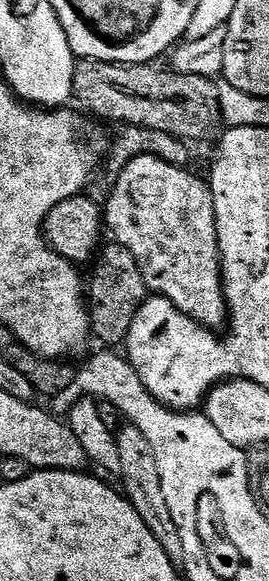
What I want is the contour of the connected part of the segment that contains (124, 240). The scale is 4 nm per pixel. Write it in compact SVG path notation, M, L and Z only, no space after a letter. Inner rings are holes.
M147 153L145 155L137 155L135 159L130 159L128 165L117 172L114 188L110 191L110 196L104 202L104 227L107 232L112 234L113 242L124 245L128 249L128 253L132 253L132 257L136 257L136 265L140 265L140 273L146 282L147 292L153 293L155 296L172 301L172 305L176 309L180 309L180 313L184 313L199 328L202 327L218 327L227 322L228 312L226 309L226 294L222 291L222 258L220 257L220 249L218 248L218 230L216 229L216 213L214 212L214 198L210 192L207 180L205 178L197 179L186 167L177 167L168 161L159 159L157 154Z

